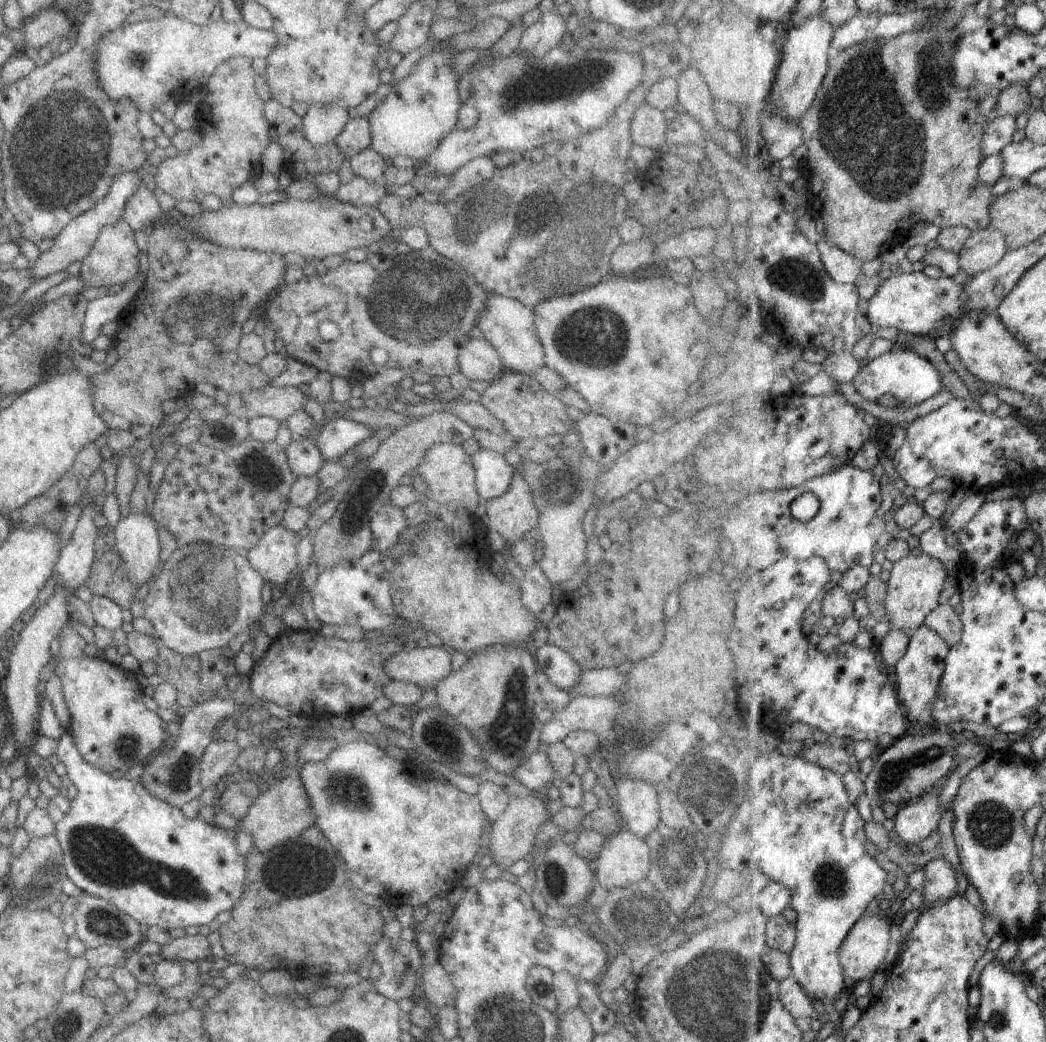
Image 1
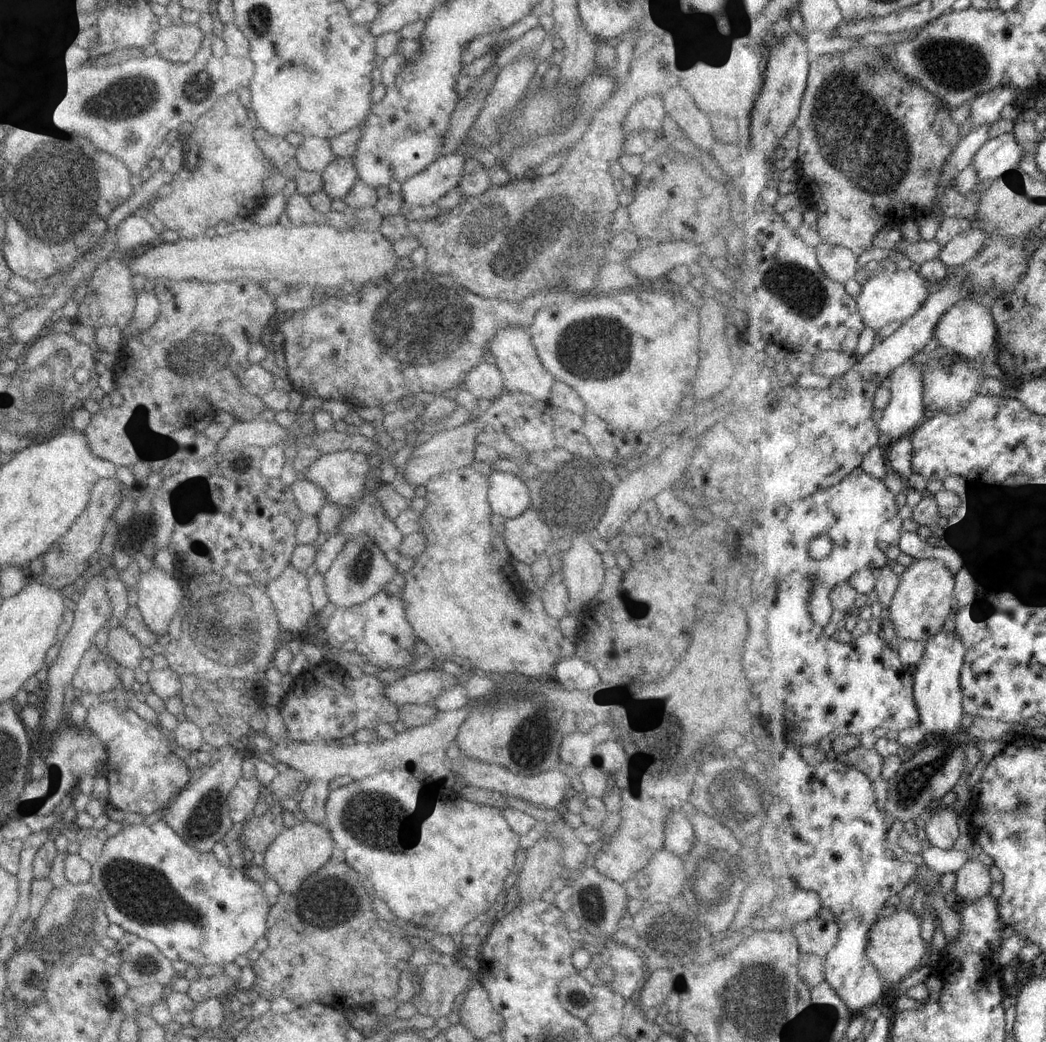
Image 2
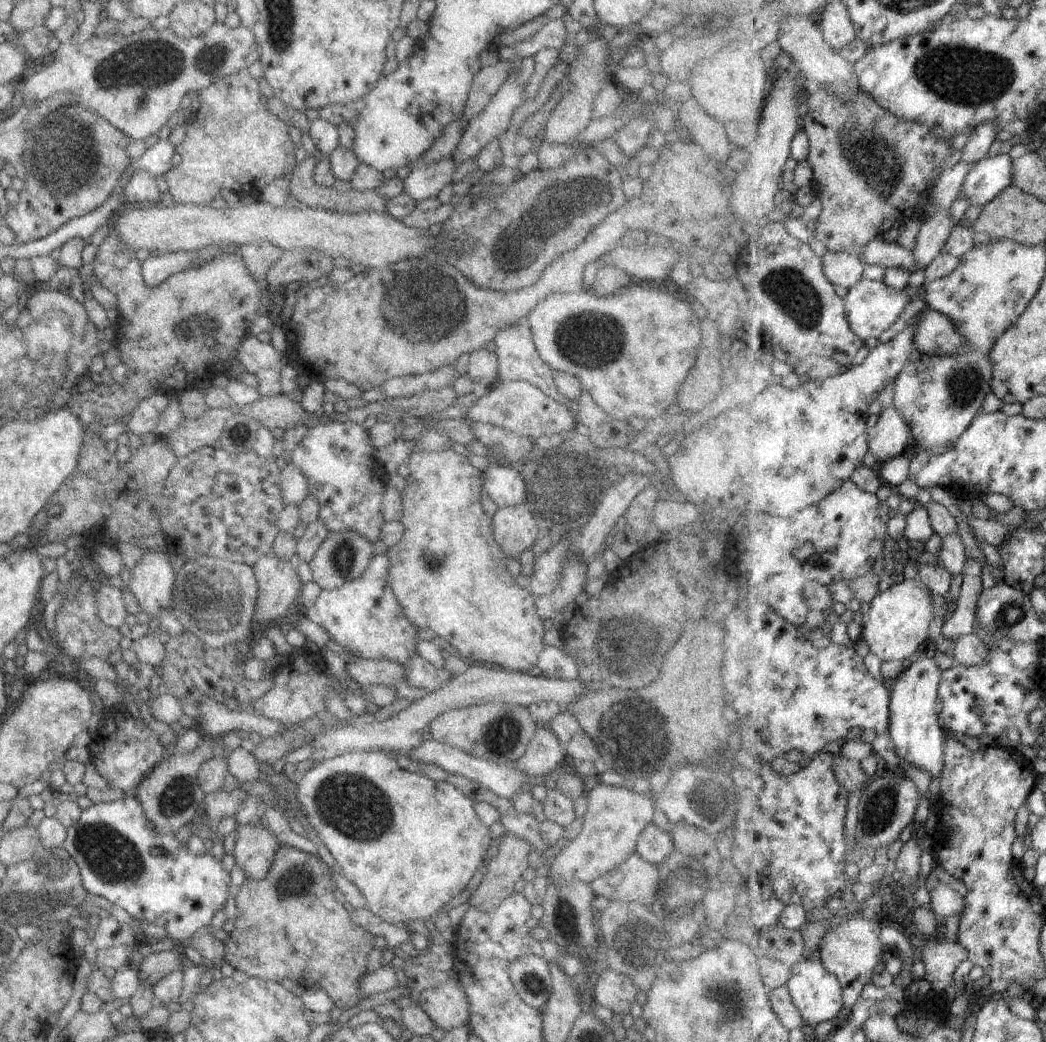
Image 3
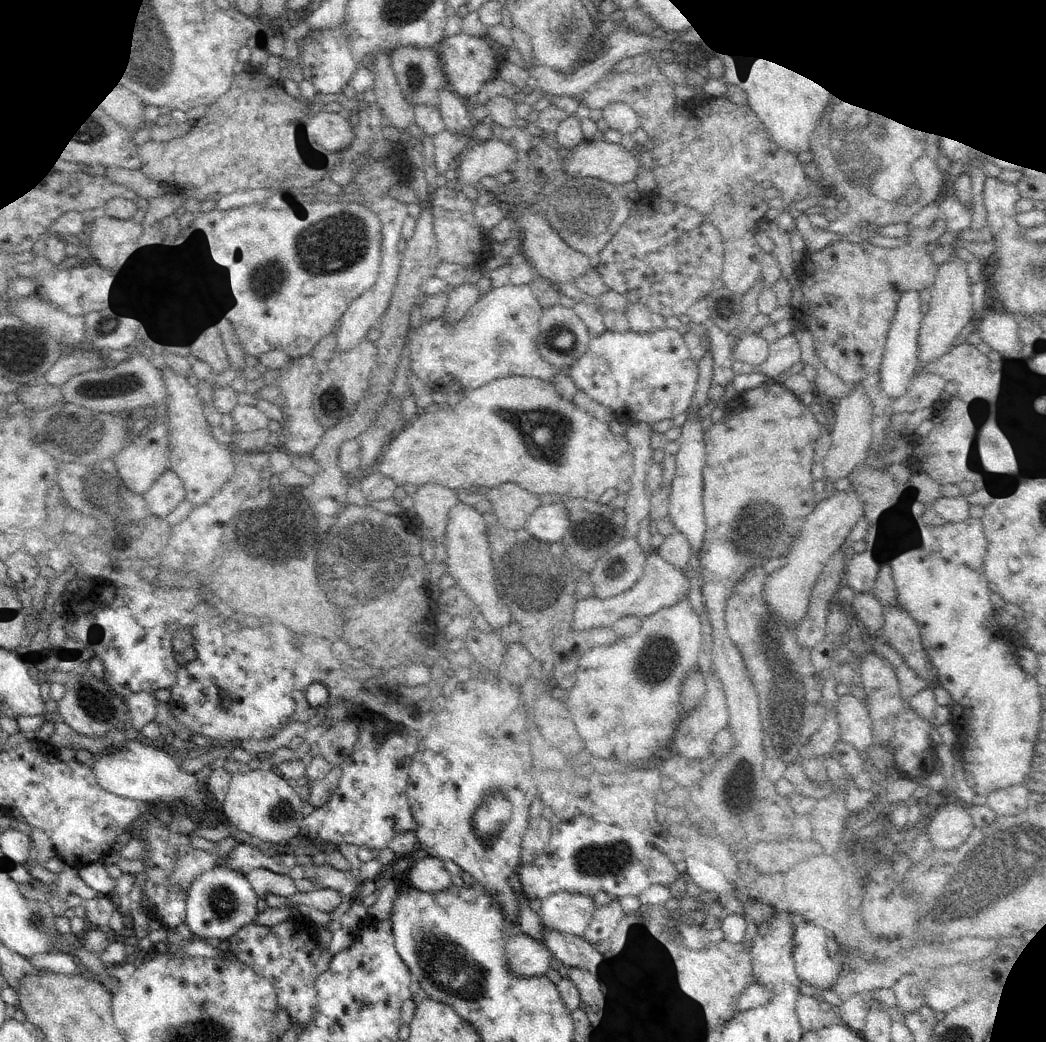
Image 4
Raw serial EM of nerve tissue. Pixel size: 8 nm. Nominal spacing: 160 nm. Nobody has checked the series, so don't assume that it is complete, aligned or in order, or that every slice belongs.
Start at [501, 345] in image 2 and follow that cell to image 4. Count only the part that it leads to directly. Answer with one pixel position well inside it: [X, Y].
[662, 584]

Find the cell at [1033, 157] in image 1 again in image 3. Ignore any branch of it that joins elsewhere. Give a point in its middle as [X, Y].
[990, 177]

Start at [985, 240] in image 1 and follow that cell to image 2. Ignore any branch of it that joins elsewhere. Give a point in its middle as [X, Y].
[957, 253]

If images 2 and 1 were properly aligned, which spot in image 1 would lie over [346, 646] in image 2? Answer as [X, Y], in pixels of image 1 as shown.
[328, 622]

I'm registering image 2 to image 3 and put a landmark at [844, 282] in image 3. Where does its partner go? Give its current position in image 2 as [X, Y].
[843, 278]

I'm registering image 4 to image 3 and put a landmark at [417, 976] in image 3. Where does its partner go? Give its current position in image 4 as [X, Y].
[160, 227]

